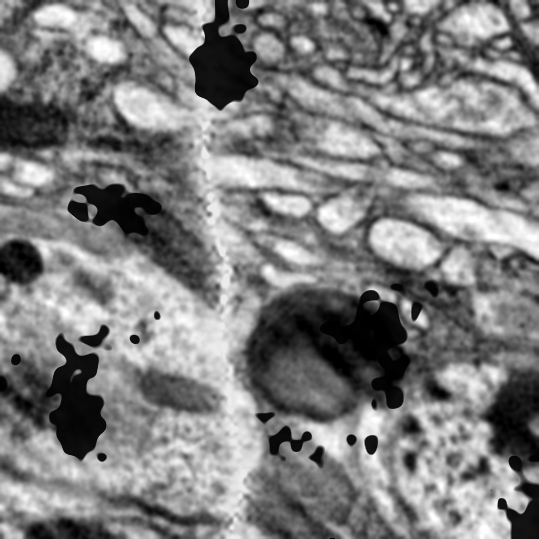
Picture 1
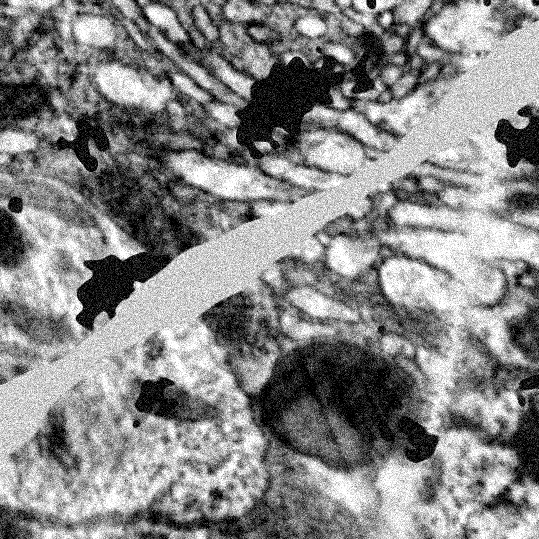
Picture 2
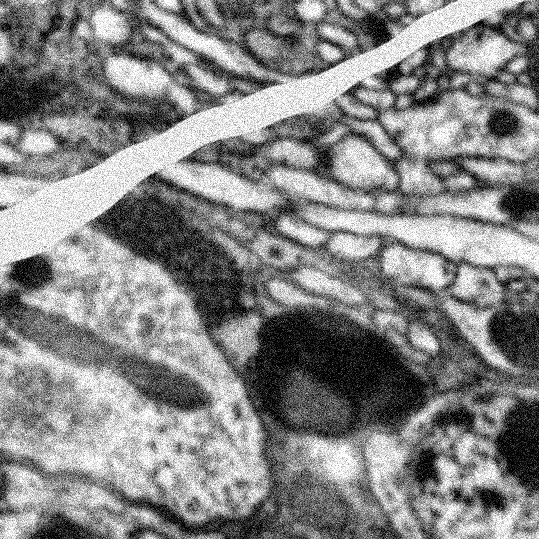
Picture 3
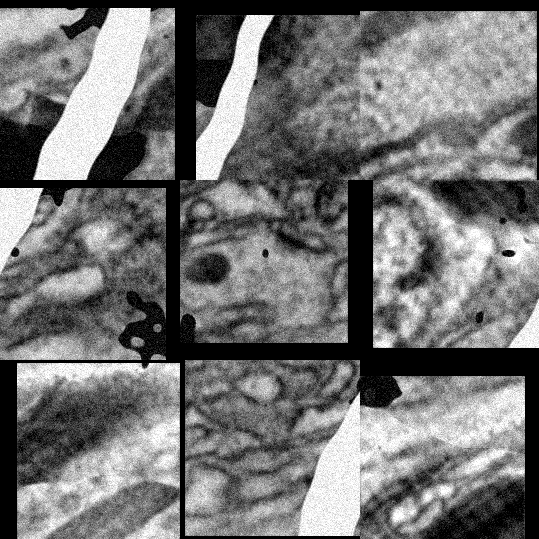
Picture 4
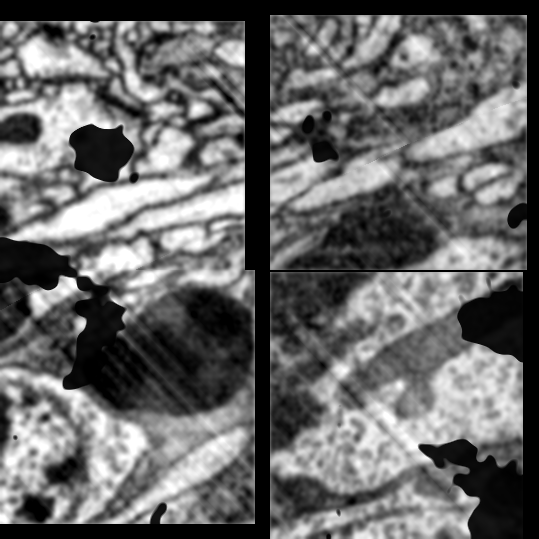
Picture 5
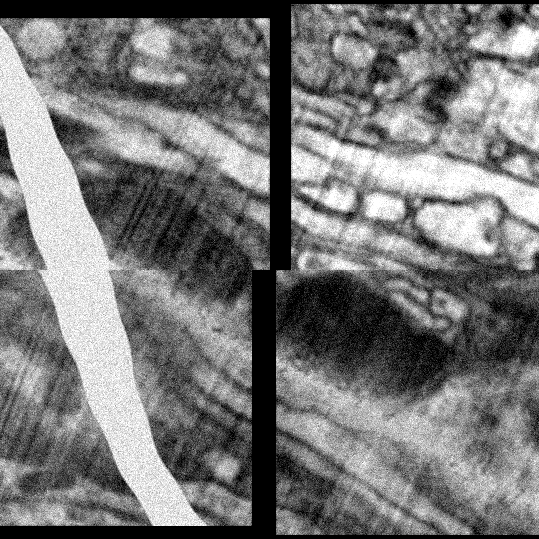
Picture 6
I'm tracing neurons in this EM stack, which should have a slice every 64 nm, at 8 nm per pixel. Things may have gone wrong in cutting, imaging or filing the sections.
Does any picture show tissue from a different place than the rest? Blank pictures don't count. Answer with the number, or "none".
none

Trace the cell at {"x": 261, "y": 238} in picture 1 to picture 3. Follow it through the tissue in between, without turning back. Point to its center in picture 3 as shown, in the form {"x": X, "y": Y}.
{"x": 311, "y": 280}

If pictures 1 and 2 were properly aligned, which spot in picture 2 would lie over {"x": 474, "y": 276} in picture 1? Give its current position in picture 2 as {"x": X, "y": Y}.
{"x": 485, "y": 293}

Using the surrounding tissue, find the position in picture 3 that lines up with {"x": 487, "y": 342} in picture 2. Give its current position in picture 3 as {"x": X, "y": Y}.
{"x": 478, "y": 344}

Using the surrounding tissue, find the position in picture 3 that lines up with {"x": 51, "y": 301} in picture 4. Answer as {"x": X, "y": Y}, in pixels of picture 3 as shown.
{"x": 152, "y": 91}

